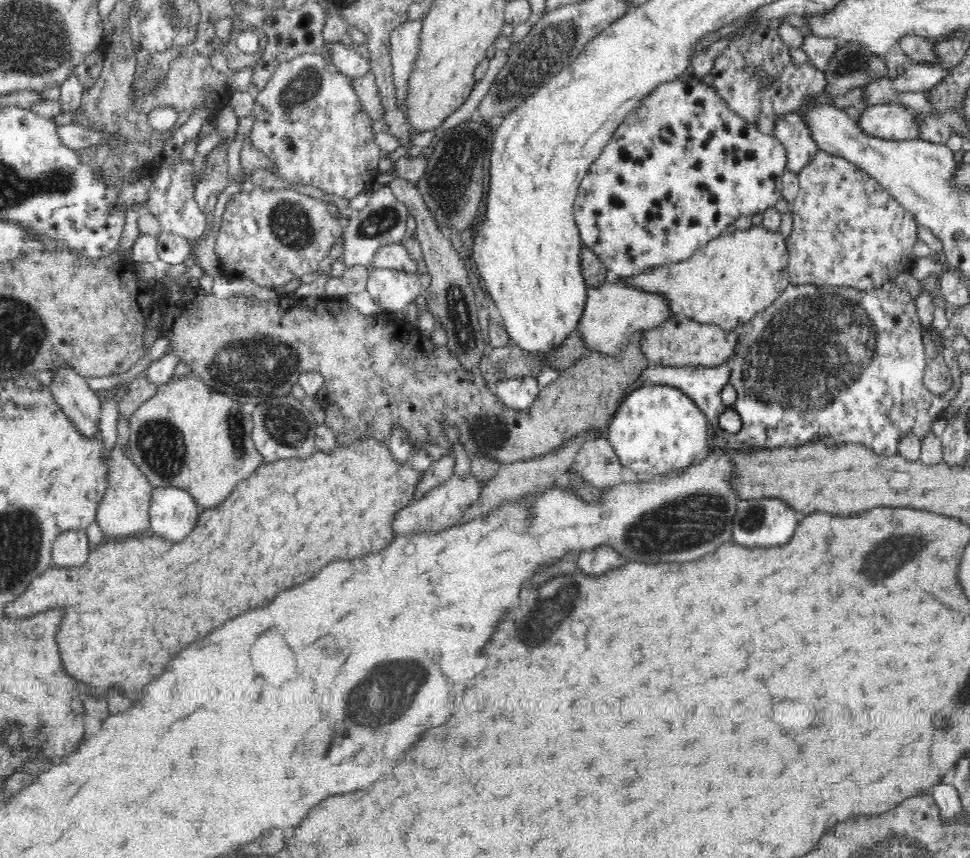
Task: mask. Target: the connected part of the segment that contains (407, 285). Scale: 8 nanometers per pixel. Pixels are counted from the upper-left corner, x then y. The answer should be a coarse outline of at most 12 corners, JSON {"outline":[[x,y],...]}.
{"outline":[[370,268],[366,290],[395,313],[424,293],[418,274]]}

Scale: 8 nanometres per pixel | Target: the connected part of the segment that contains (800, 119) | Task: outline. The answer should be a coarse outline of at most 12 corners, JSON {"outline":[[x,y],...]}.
{"outline":[[802,113],[778,118],[774,137],[797,174],[819,151]]}

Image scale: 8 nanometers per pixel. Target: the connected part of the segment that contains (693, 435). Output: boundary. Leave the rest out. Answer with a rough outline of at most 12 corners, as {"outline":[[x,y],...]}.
{"outline":[[680,387],[619,402],[606,438],[640,479],[707,453],[708,419]]}

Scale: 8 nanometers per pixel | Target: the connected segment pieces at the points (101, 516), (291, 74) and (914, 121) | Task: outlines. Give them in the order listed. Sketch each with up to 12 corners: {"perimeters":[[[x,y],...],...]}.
{"perimeters":[[[120,450],[95,520],[103,536],[149,528],[153,487]],[[321,53],[256,90],[250,142],[290,185],[349,201],[373,122]],[[904,104],[868,105],[857,120],[885,139],[920,139],[918,114]]]}

